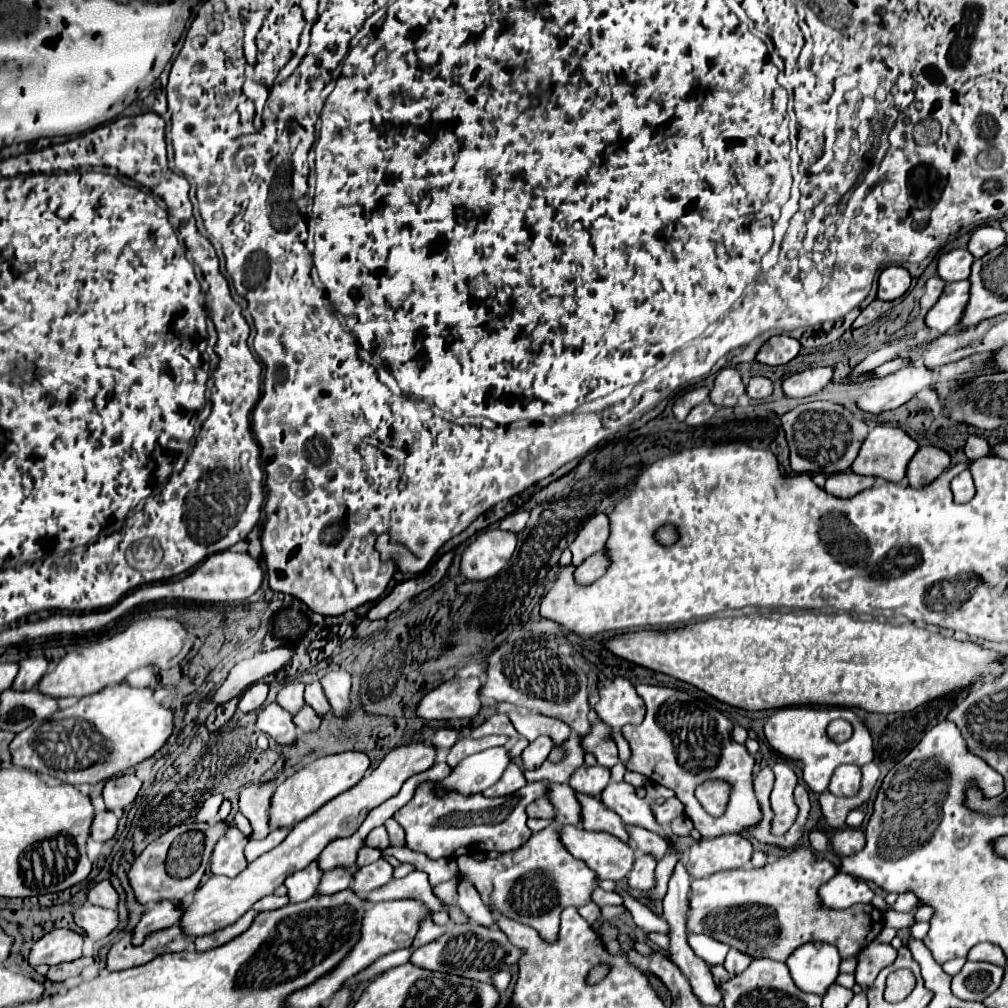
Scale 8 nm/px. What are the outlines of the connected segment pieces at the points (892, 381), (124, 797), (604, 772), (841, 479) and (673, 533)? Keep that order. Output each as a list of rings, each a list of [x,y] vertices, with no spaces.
[[[905,366],[881,380],[877,380],[865,394],[857,398],[857,408],[867,414],[881,414],[895,410],[901,404],[909,402],[917,392],[933,384],[935,374],[925,370],[925,366]]]
[[[135,774],[115,776],[115,778],[107,780],[107,784],[103,788],[105,806],[109,810],[123,810],[125,806],[129,806],[135,800],[139,790],[141,790],[141,780]]]
[[[581,766],[577,772],[573,772],[569,786],[579,794],[589,794],[599,798],[605,786],[609,784],[609,768],[605,766]]]
[[[841,472],[841,474],[833,474],[827,478],[825,490],[837,498],[853,498],[855,494],[871,488],[873,482],[875,482],[875,478],[871,478],[871,476]]]
[[[665,525],[656,532],[658,542],[663,546],[671,546],[678,540],[678,532],[674,526]]]

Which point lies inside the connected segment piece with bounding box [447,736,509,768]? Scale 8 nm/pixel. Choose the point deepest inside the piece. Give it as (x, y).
(465, 747)

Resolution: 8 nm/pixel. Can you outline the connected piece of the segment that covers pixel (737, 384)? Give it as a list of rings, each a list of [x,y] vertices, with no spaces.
[[[727,368],[717,374],[715,386],[709,394],[709,400],[715,406],[735,406],[741,394],[745,394],[745,386],[741,382],[739,372],[733,368]]]

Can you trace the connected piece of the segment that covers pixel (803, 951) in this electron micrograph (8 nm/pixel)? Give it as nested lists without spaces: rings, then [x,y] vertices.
[[[809,942],[799,946],[789,958],[787,966],[793,982],[811,994],[823,996],[839,974],[841,956],[835,946],[825,942]]]

